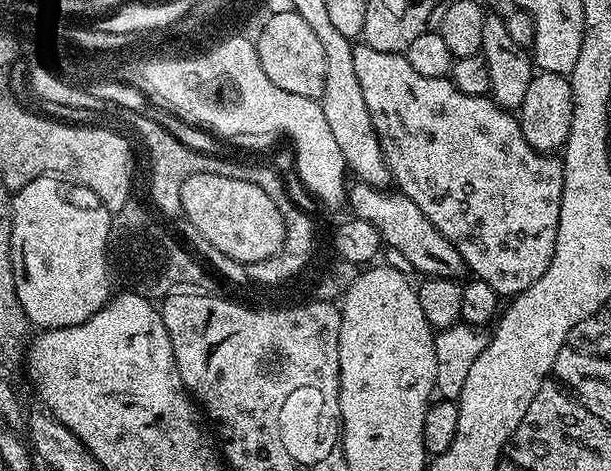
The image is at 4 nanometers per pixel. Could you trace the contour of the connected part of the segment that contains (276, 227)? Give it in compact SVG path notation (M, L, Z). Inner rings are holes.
M195 173L181 186L181 209L189 218L189 227L197 230L208 246L219 249L242 265L267 261L284 245L283 217L257 184L215 173Z

